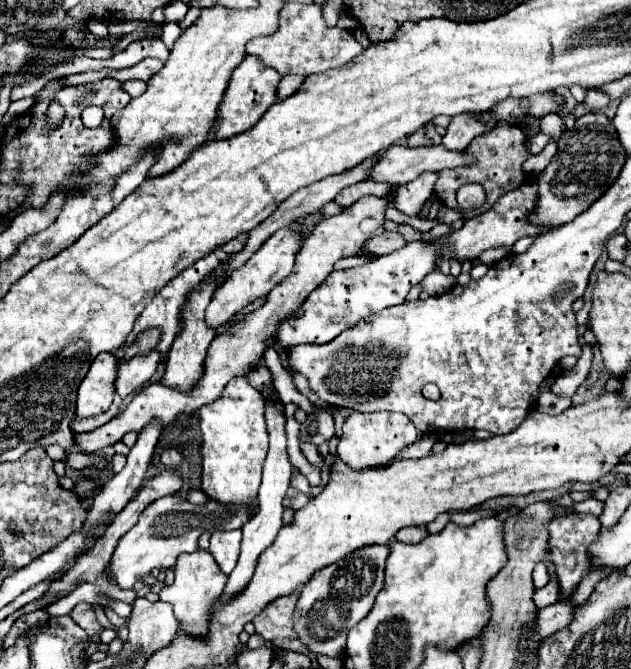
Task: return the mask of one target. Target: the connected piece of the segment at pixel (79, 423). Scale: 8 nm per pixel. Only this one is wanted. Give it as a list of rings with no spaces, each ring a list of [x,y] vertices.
[[[115,396],[113,404],[111,404],[111,408],[109,408],[107,412],[103,412],[103,414],[99,414],[99,416],[93,416],[93,418],[75,418],[75,420],[71,422],[71,430],[79,434],[79,432],[89,432],[89,430],[99,428],[99,426],[107,424],[111,418],[115,418],[115,416],[119,414],[119,406],[121,406],[121,398]]]

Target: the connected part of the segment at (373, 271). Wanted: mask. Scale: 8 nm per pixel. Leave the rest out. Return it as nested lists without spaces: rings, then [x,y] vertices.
[[[409,242],[405,248],[379,256],[377,260],[371,260],[359,268],[349,270],[337,270],[331,272],[303,302],[303,306],[297,310],[297,314],[285,322],[279,324],[277,340],[281,346],[291,348],[299,344],[327,344],[335,336],[339,336],[343,330],[355,326],[359,320],[363,320],[369,314],[377,314],[383,308],[403,304],[407,298],[407,292],[419,284],[427,274],[437,270],[437,250],[431,242]]]

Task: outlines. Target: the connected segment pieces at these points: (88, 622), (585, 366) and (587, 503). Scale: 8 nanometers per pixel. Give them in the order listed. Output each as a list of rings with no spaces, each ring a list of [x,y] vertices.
[[[77,604],[77,606],[69,612],[69,616],[71,616],[83,630],[87,630],[89,634],[101,634],[101,630],[105,630],[105,628],[97,622],[97,616],[95,616],[93,606],[81,606],[81,604]]]
[[[585,344],[579,362],[577,362],[571,370],[561,372],[561,374],[555,378],[555,382],[553,382],[553,386],[551,386],[549,390],[551,390],[553,394],[557,394],[557,396],[573,396],[575,390],[577,390],[577,388],[583,384],[583,380],[587,378],[589,368],[591,368],[591,360],[593,360],[593,350],[591,350],[589,344]]]
[[[583,500],[583,502],[571,506],[571,512],[589,512],[595,516],[599,516],[601,510],[603,510],[603,502],[599,502],[599,500]]]

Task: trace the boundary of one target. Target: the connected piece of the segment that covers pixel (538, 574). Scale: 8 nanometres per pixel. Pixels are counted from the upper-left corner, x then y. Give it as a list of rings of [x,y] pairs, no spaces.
[[[543,562],[537,564],[533,571],[532,577],[534,585],[537,589],[542,588],[548,583],[549,581],[548,570]]]

